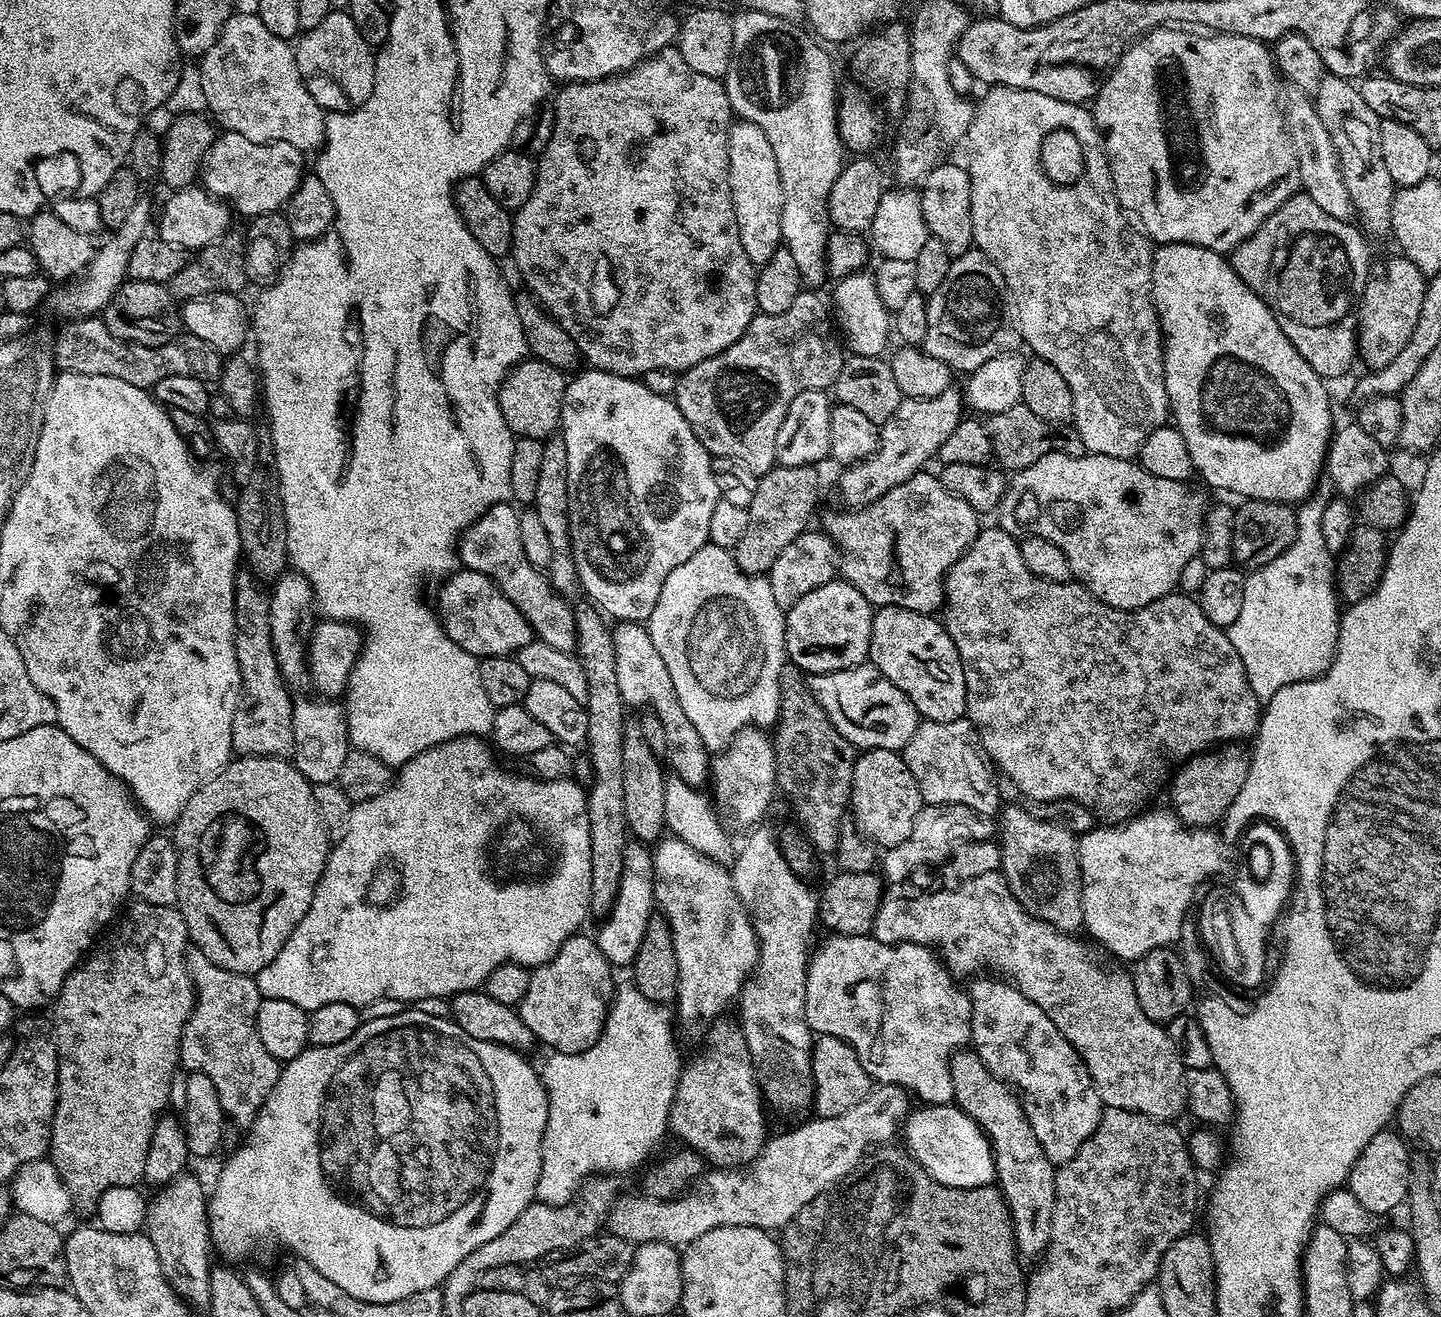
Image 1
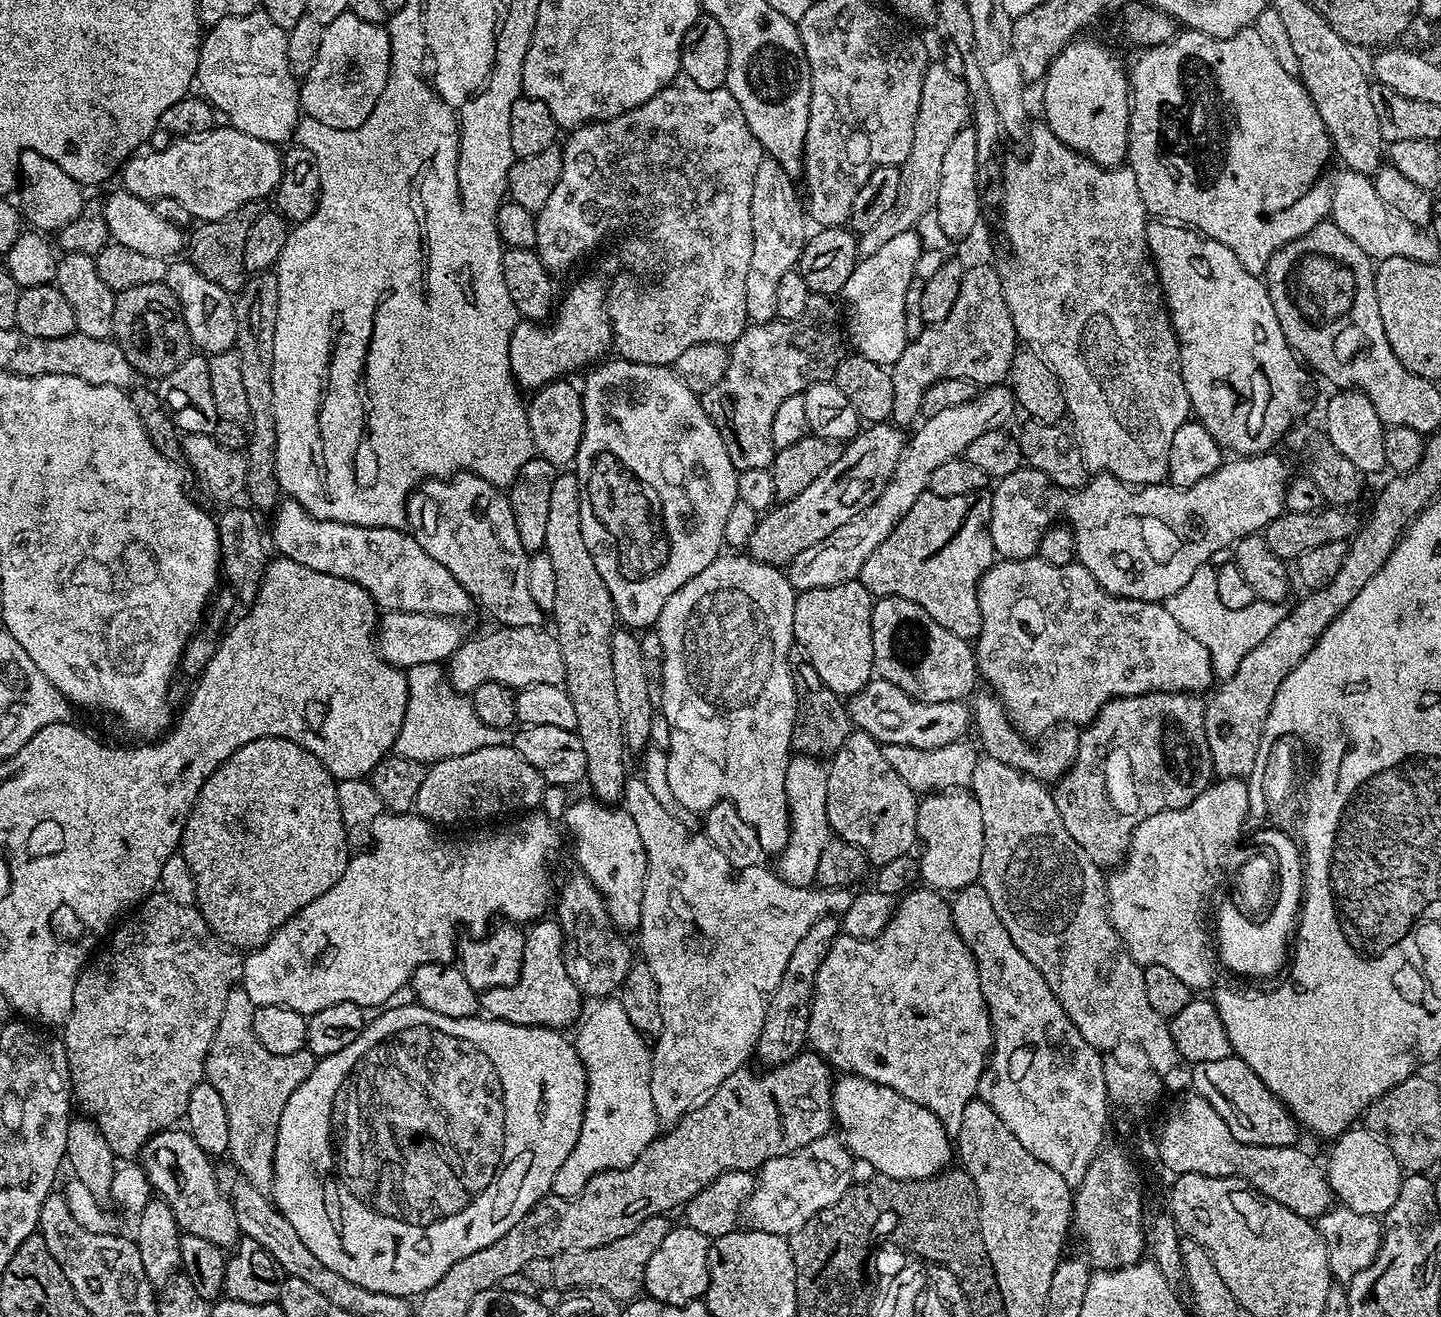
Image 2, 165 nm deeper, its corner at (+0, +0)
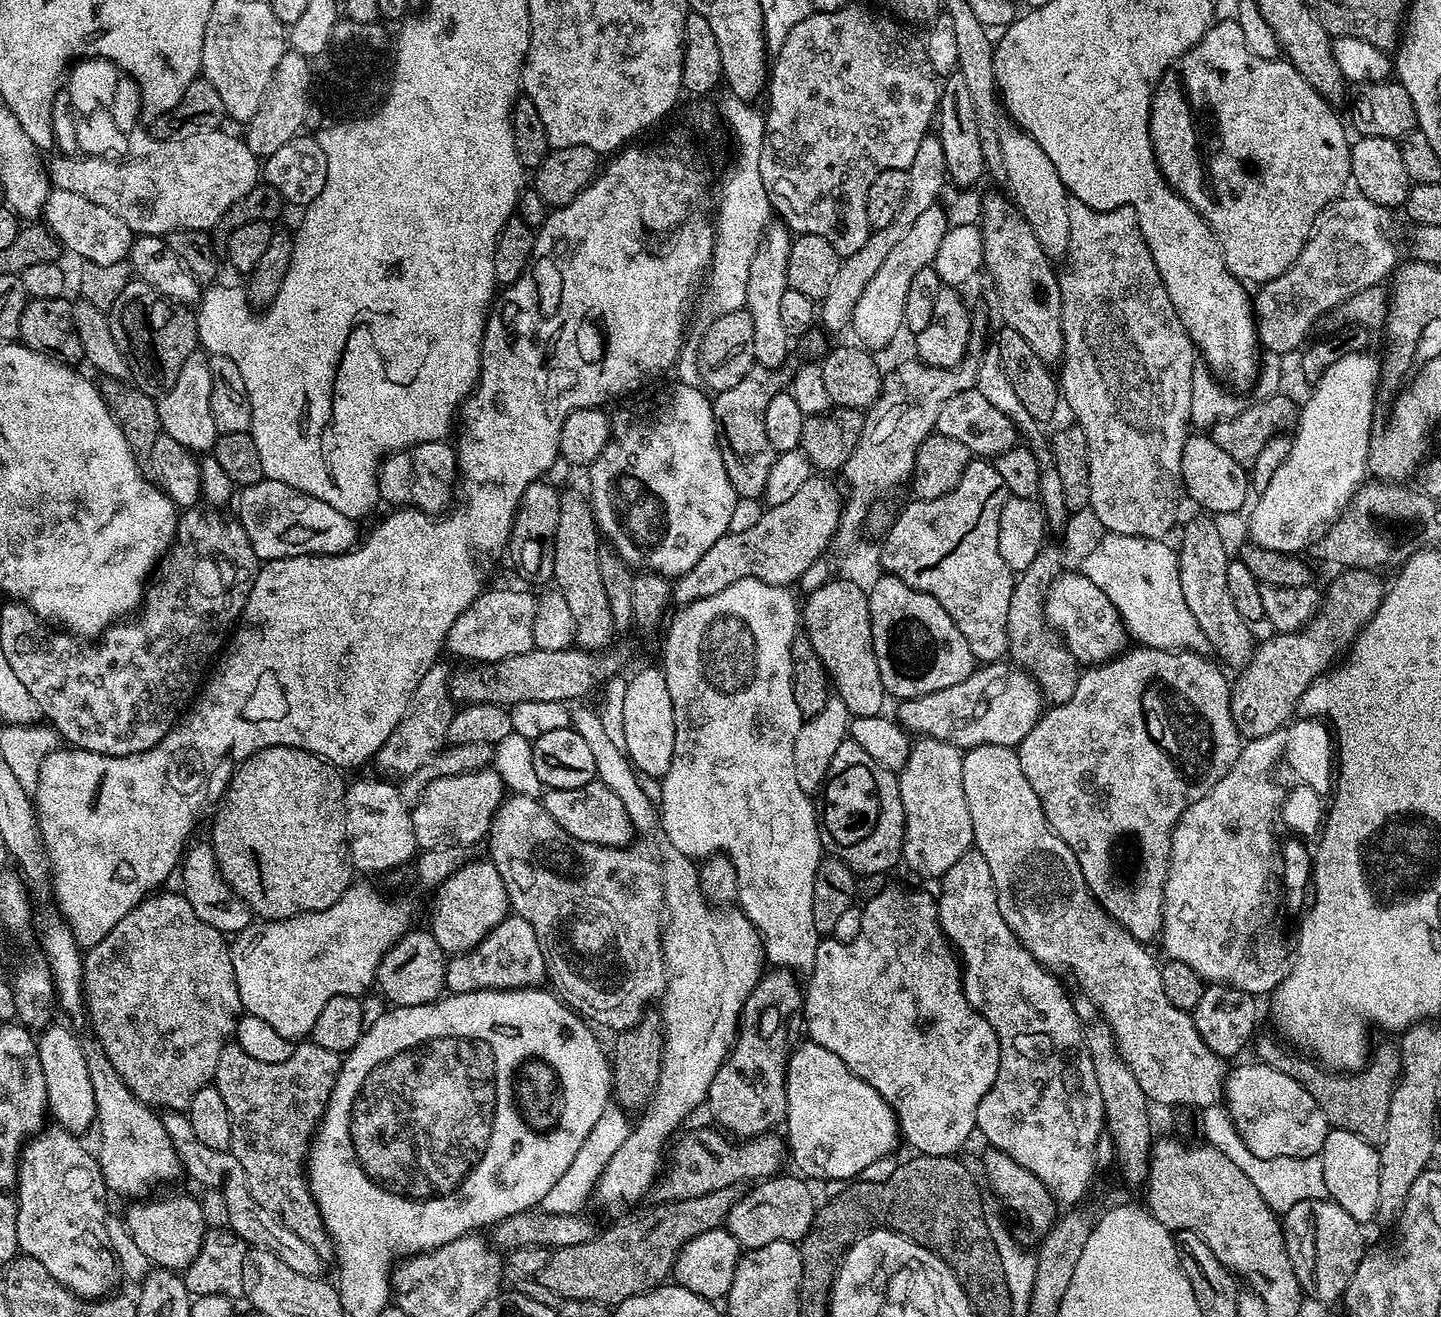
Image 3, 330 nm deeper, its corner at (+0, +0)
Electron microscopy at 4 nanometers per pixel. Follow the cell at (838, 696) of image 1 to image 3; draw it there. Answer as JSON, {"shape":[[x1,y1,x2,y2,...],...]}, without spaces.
{"shape":[[988,662,977,667,962,682,925,696,901,699,894,711,901,728,920,738,945,740,961,750,983,744,1016,748,1034,730,1045,711,1045,693,1031,672,1012,662]]}

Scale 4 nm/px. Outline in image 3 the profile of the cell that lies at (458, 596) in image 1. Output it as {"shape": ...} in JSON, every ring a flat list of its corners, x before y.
{"shape":[[263,478,241,487,238,504,239,500,239,522,261,562,295,556,337,556,349,552,358,543,357,521,346,514,338,514,338,510,334,510,334,506,326,506,322,498,314,498,294,490,294,486,286,486,286,482]]}

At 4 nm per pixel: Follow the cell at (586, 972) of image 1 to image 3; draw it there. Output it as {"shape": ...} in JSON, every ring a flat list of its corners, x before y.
{"shape":[[510,914,478,946,455,953,446,966,445,989,452,994,470,994,474,990,514,990,515,988,539,988,545,983,548,971,538,946,534,926,526,918]]}

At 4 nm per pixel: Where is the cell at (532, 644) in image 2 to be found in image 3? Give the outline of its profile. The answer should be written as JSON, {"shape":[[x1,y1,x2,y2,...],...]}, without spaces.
{"shape":[[444,662,433,664,430,670,418,682,414,694,410,694,410,703,406,705,406,714,402,722,394,726,394,731,376,752,374,764,381,768,388,778,403,778,414,774,421,766,440,751,448,738,448,727,452,721,454,701,450,695,450,671]]}

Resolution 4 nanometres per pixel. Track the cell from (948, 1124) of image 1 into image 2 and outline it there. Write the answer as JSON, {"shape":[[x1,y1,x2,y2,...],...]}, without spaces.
{"shape":[[841,1075,832,1089,832,1115,838,1128,840,1124,839,1131,848,1151,857,1161,865,1160,873,1173,899,1180,928,1180,953,1163,954,1144,938,1117,918,1106,918,1102,902,1098,902,1094,898,1094,898,1090,890,1090,890,1086,875,1084,861,1076]]}

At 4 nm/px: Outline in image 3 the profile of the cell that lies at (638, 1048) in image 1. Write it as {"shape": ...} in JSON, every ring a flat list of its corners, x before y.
{"shape":[[609,1106,602,1110,602,1118,598,1118,598,1123,594,1125,594,1130,590,1130,586,1142,582,1142,574,1162,566,1169,566,1174,550,1186,550,1191,546,1193,546,1198,538,1206,539,1211,546,1214,576,1214,581,1211,580,1208,587,1202,596,1191,596,1184,602,1178,602,1172,606,1166,610,1166,610,1158,614,1158,616,1151,621,1148,622,1142,626,1142,630,1131,629,1113,619,1106]]}

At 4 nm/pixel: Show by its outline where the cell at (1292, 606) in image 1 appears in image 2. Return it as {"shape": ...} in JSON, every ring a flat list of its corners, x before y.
{"shape":[[1209,563,1198,566,1194,578,1190,578,1178,594,1168,597,1166,606,1170,614,1174,614,1178,626,1194,634,1194,638,1206,646,1212,656,1212,675,1220,682,1230,679,1234,670,1238,670,1238,662,1268,637,1282,617,1281,609,1266,600,1256,599,1242,610,1226,610,1226,606,1218,602,1216,569]]}

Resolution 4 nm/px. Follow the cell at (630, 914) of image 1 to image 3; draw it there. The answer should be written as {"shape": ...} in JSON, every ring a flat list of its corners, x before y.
{"shape":[[593,782,574,790,550,788,543,793,542,803,550,818,554,818,554,822,558,822,566,834,582,842,611,848,625,848,627,844,633,843,634,829,630,814,626,814,626,806,622,806,618,794,614,794,614,790,604,784]]}

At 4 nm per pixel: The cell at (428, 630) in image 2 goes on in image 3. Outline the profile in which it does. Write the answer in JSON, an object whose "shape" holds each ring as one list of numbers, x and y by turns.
{"shape":[[491,588,470,602,470,606,458,614,454,626,450,626,447,651,461,656,464,662,495,664,497,660,526,654,534,647,532,639,537,597,528,592,519,592,516,588]]}

